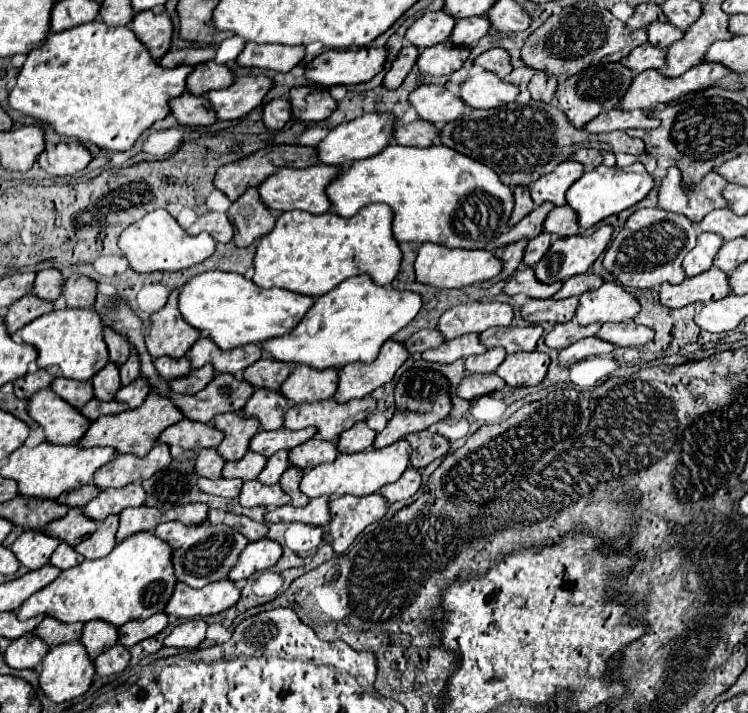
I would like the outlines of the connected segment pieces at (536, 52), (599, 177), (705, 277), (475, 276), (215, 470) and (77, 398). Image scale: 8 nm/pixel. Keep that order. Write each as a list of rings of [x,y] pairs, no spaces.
[[[580,2],[574,8],[564,8],[560,14],[552,14],[540,28],[536,28],[526,38],[520,58],[528,68],[546,72],[548,76],[572,76],[588,66],[620,62],[630,54],[630,50],[648,40],[646,30],[626,34],[624,26],[626,24],[614,18],[610,10],[598,8],[590,2]]]
[[[634,162],[634,164],[626,166],[626,168],[606,168],[602,164],[602,166],[594,168],[594,170],[590,170],[590,172],[584,172],[570,186],[570,190],[566,192],[566,202],[576,212],[580,228],[588,230],[594,224],[602,222],[604,218],[608,218],[612,214],[618,214],[618,212],[638,204],[652,190],[652,186],[654,186],[654,180],[646,172],[644,164],[640,164],[640,162]]]
[[[712,266],[708,272],[694,278],[686,278],[682,284],[672,286],[664,282],[658,290],[660,304],[666,308],[684,308],[694,302],[708,304],[728,296],[728,274]]]
[[[428,242],[422,244],[418,250],[414,272],[416,272],[416,282],[434,286],[438,290],[450,290],[494,278],[496,274],[500,274],[500,262],[488,250],[448,250],[442,246],[432,246],[432,242]]]
[[[200,450],[198,458],[196,458],[194,472],[204,478],[216,480],[216,478],[220,478],[224,464],[226,464],[224,458],[220,458],[220,454],[216,450]]]
[[[56,378],[50,384],[52,392],[56,392],[62,400],[66,400],[70,406],[80,410],[88,400],[94,398],[92,394],[92,382],[72,382],[68,378]]]

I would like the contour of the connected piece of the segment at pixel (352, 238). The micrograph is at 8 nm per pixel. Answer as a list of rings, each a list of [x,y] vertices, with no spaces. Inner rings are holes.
[[[370,204],[360,210],[360,214],[352,218],[342,218],[334,212],[326,214],[308,214],[308,212],[284,212],[276,220],[272,232],[262,236],[256,242],[256,254],[254,254],[254,278],[252,282],[260,288],[284,288],[296,294],[304,296],[322,296],[330,290],[334,290],[340,282],[344,282],[350,276],[368,274],[374,284],[386,286],[392,282],[392,278],[398,274],[402,252],[392,238],[392,212],[384,204]]]

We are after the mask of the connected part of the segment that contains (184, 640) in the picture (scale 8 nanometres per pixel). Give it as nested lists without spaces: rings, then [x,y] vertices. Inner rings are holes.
[[[202,620],[182,622],[182,624],[178,624],[178,626],[170,632],[170,636],[164,638],[164,646],[194,650],[194,648],[198,648],[198,644],[204,640],[206,628],[208,628],[208,624],[202,622]]]

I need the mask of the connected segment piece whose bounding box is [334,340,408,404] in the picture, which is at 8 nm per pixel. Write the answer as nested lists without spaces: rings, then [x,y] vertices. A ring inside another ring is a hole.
[[[388,340],[368,370],[364,370],[364,366],[344,366],[344,370],[338,372],[338,390],[334,394],[334,400],[342,404],[368,396],[376,388],[390,382],[406,358],[408,354],[404,354],[404,344]]]

